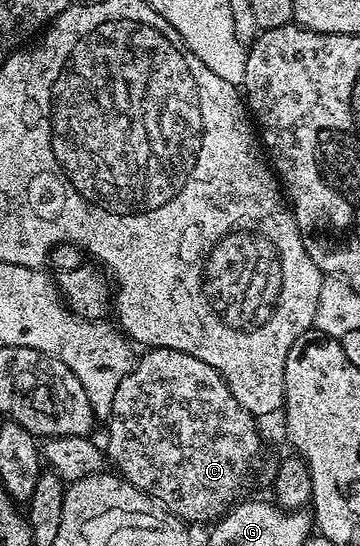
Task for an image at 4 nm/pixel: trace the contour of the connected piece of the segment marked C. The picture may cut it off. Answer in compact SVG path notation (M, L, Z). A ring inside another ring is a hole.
M150 347L143 353L146 354L135 360L134 369L116 387L104 452L125 481L154 498L174 516L187 523L213 522L235 504L238 488L249 475L250 464L258 457L262 445L258 438L259 422L236 403L236 395L232 395L226 380L208 363L175 349Z

